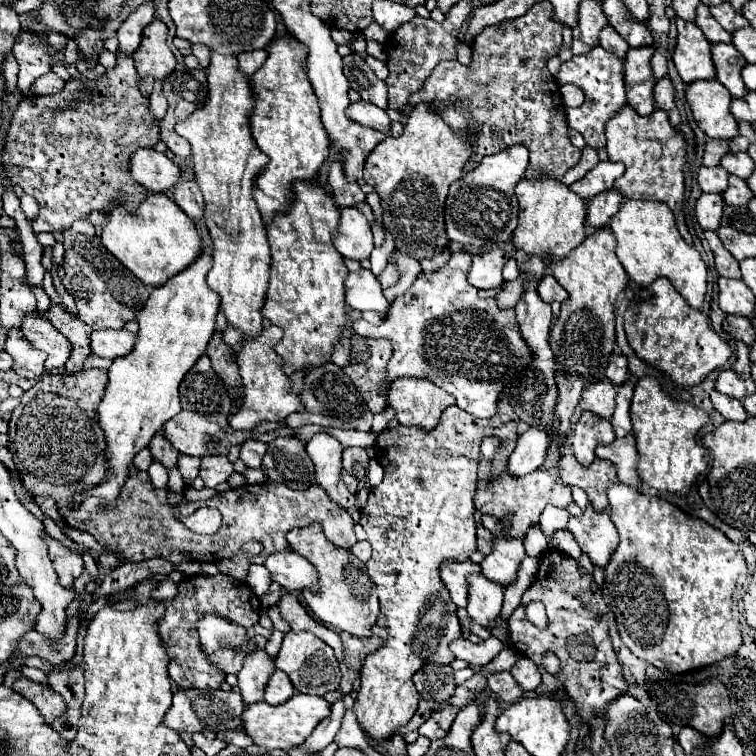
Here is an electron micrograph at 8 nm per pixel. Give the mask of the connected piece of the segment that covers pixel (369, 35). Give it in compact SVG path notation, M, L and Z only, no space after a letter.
M374 21L372 25L368 25L362 33L364 33L364 37L366 37L366 39L378 41L378 43L384 43L384 41L386 41L386 37L388 37L388 31L384 31L376 21Z

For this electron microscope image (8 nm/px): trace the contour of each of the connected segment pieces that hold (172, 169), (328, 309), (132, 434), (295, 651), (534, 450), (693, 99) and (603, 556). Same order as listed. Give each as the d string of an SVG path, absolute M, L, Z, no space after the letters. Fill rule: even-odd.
M136 149L134 157L130 157L130 171L138 183L154 193L172 189L180 177L176 163L156 149Z
M294 183L294 205L290 211L280 213L266 227L270 241L270 287L266 293L266 303L260 309L262 317L266 317L272 325L282 327L284 337L276 345L276 353L282 357L284 373L292 375L300 369L322 367L332 361L332 351L342 339L346 329L346 301L344 301L344 281L348 277L348 269L344 265L344 257L334 249L332 235L338 227L340 211L334 205L332 197L316 183Z
M202 249L198 259L186 267L186 271L180 271L174 279L154 287L146 305L136 313L140 331L136 335L132 353L114 359L112 367L108 369L108 387L98 405L98 417L108 441L106 451L110 457L110 467L108 479L88 491L90 495L104 499L106 505L114 505L134 455L142 451L154 433L160 431L164 423L182 409L178 385L198 357L204 355L220 309L220 297L206 285L206 273L210 269L210 253Z
M288 631L284 635L280 653L276 655L276 667L290 677L296 691L306 693L306 695L322 697L326 691L334 691L340 683L340 667L334 657L334 651L308 631L302 631L302 633Z
M530 427L524 435L520 435L516 449L508 459L508 471L512 475L526 475L538 467L542 467L546 451L550 447L550 435L542 427Z
M694 81L686 89L692 115L698 127L712 139L734 139L740 135L738 121L730 113L732 95L722 83Z
M588 505L582 515L570 517L568 529L594 565L604 567L610 561L610 553L618 547L618 531L608 511L596 511L592 505Z

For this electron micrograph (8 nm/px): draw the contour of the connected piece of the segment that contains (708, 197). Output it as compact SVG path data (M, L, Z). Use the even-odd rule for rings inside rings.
M702 193L702 197L696 203L696 217L702 229L718 231L718 221L724 213L724 201L718 193Z

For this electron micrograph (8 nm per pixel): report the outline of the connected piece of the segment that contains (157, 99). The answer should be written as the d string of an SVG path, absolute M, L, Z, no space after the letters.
M154 81L154 91L150 95L150 109L154 113L154 117L160 121L166 113L166 97L162 95L162 81Z

